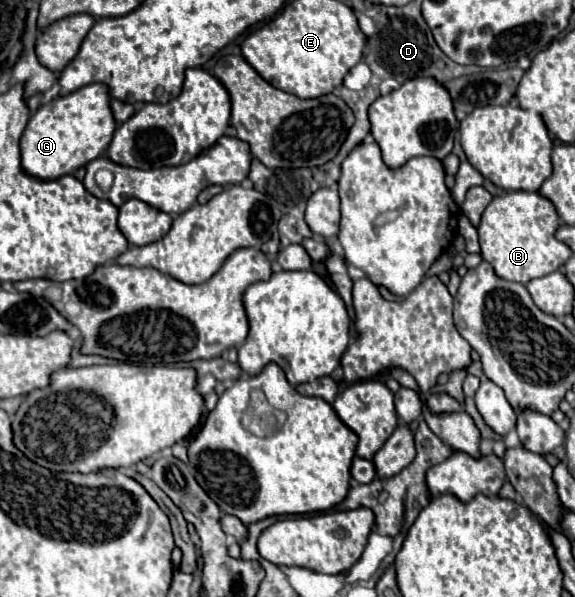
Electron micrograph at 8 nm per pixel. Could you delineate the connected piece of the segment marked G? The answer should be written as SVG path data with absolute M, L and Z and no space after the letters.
M102 83L86 85L70 95L58 97L54 103L42 105L30 117L20 139L22 167L28 175L38 179L58 179L100 157L112 141L114 129L116 121L110 113L110 89Z

